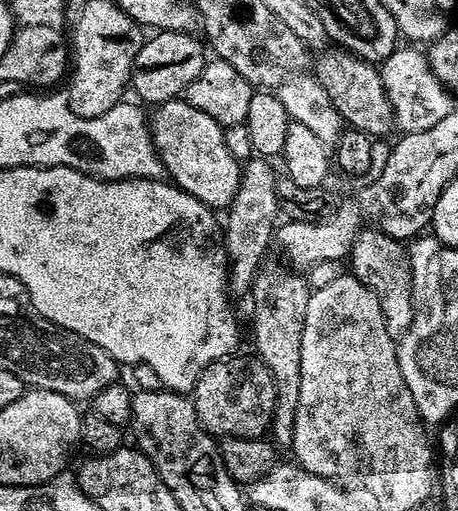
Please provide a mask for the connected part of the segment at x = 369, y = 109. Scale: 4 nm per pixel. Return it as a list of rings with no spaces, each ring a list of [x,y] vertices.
[[[340,47],[326,48],[318,57],[321,58],[318,59],[315,70],[317,82],[323,87],[323,91],[327,91],[327,99],[331,99],[335,111],[339,111],[342,122],[348,128],[363,131],[368,137],[388,138],[388,133],[394,132],[395,122],[380,68],[374,62],[365,61]]]

